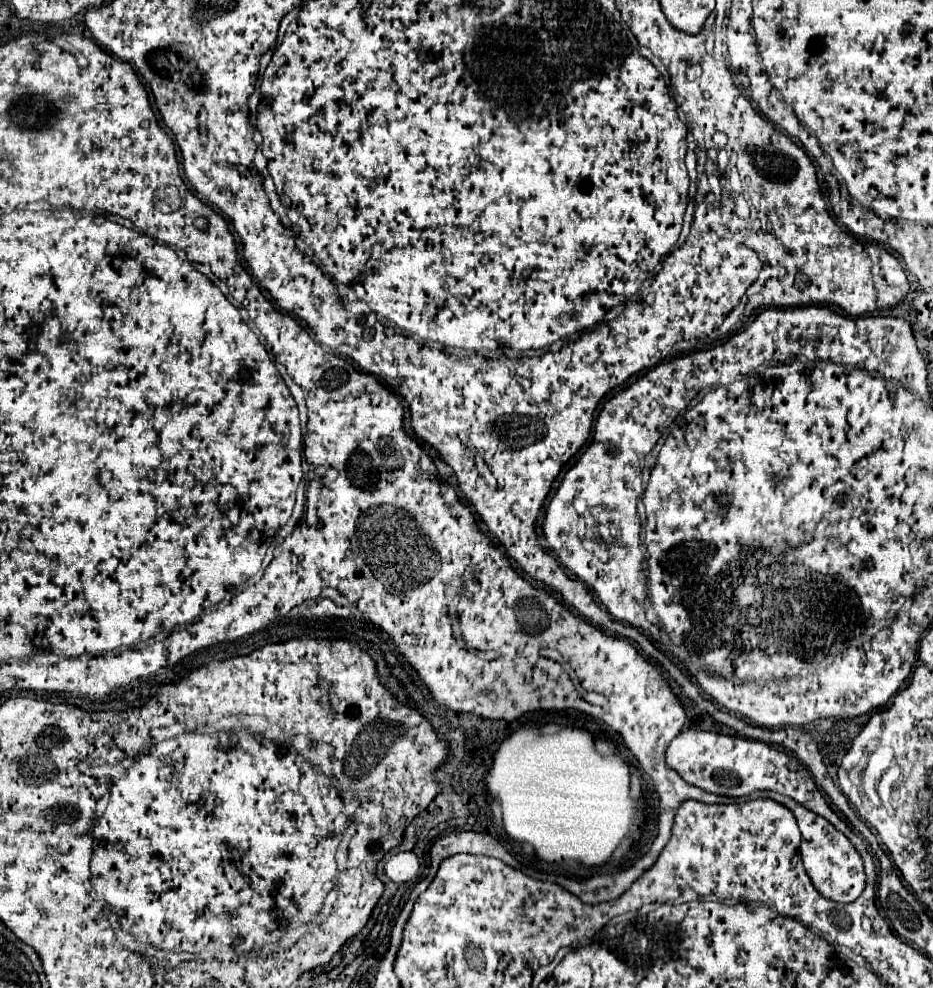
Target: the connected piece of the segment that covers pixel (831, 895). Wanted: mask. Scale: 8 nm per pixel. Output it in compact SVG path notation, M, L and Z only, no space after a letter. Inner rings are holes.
M806 807L800 809L800 825L798 827L802 833L800 857L802 857L808 877L812 879L814 887L818 889L818 893L836 903L856 901L866 887L864 861L862 861L860 853L856 851L856 847L832 823L828 823L826 819L820 819L816 813L812 813Z

